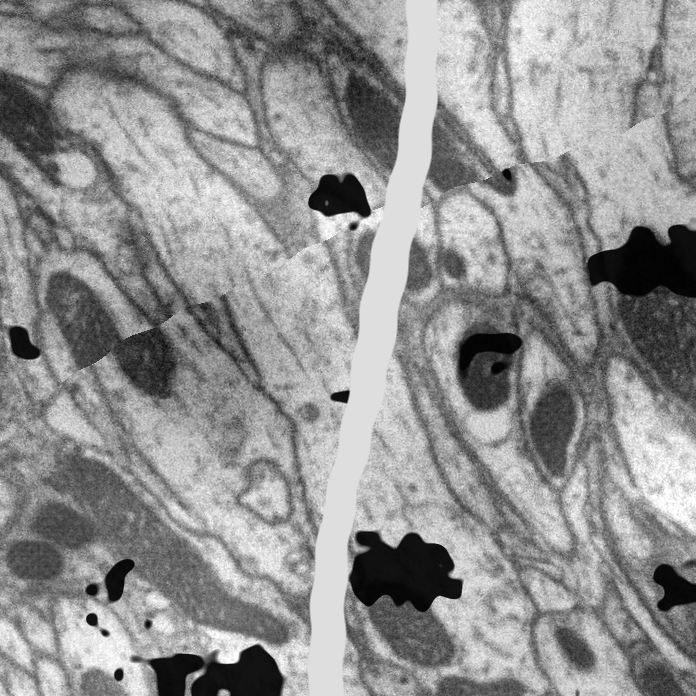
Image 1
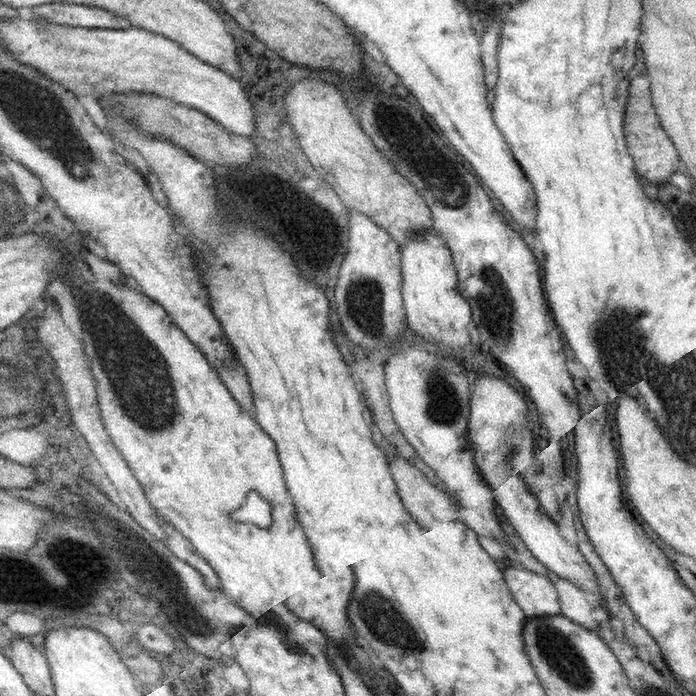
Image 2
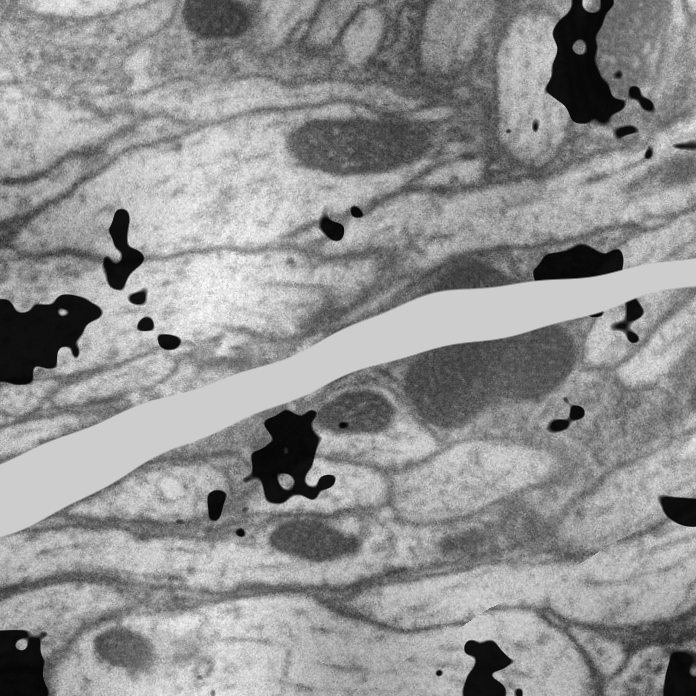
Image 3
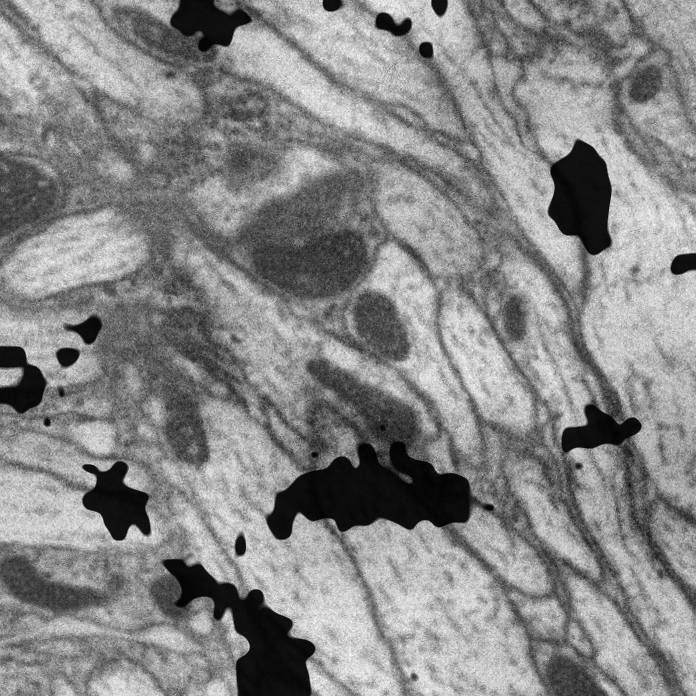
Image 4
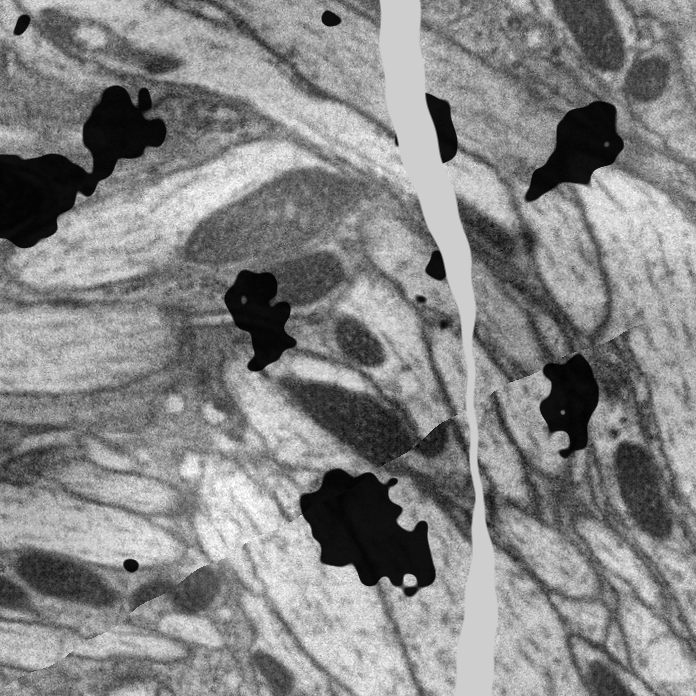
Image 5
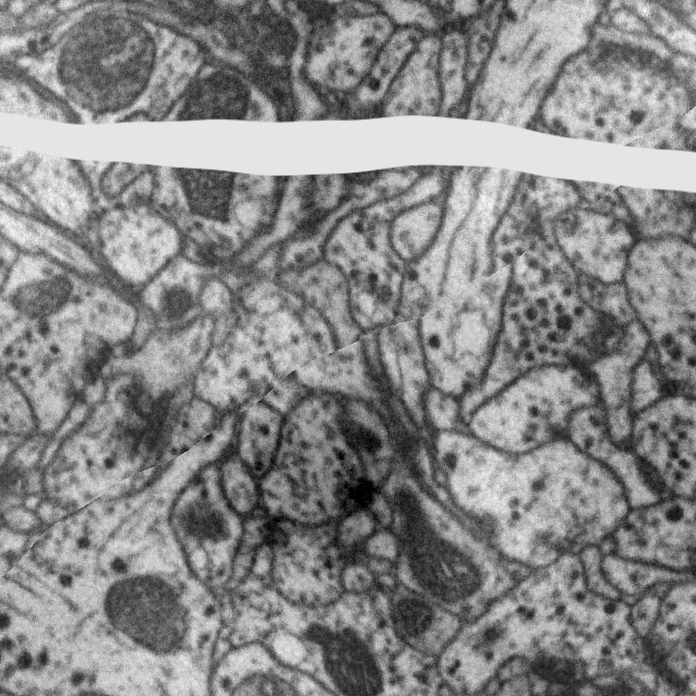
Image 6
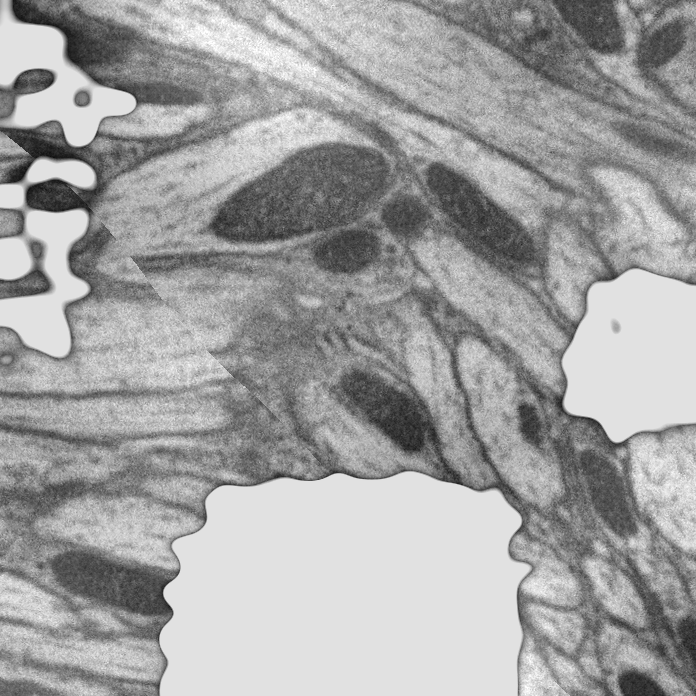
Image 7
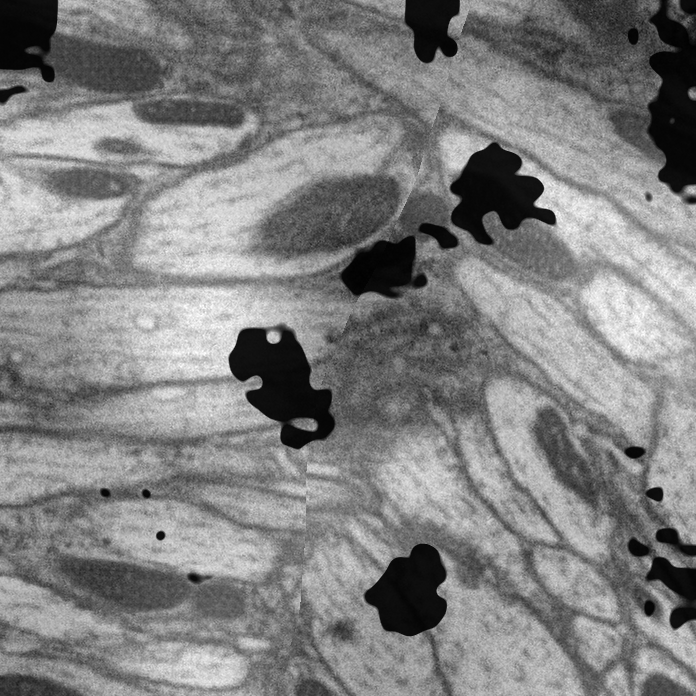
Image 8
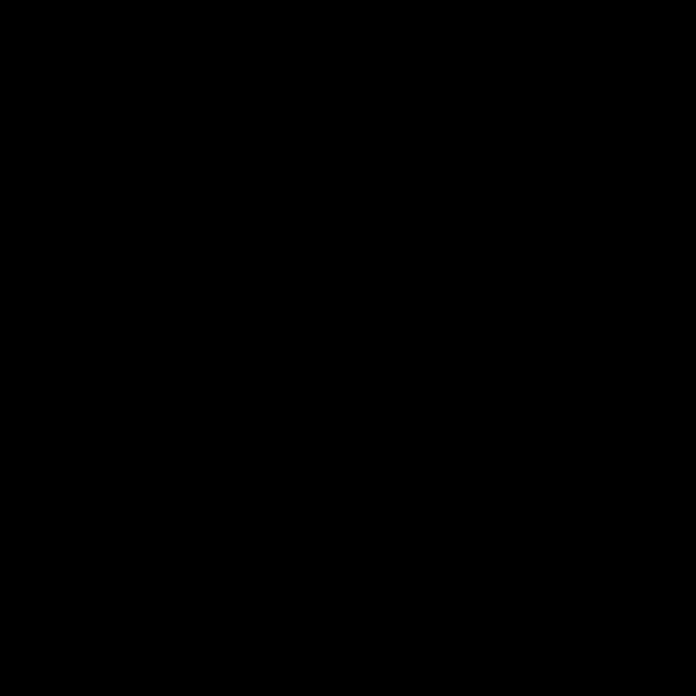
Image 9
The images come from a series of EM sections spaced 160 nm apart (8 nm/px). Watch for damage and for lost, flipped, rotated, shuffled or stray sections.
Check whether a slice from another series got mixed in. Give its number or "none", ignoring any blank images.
6

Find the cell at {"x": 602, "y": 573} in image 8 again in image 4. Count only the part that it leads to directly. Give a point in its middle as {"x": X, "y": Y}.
{"x": 488, "y": 536}

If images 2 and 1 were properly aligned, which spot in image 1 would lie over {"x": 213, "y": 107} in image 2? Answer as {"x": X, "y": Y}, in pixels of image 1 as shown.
{"x": 198, "y": 106}

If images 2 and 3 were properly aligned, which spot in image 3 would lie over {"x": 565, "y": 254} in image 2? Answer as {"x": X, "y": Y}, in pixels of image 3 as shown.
{"x": 343, "y": 624}

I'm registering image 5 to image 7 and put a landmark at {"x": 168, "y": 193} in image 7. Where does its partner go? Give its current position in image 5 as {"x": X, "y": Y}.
{"x": 143, "y": 217}

